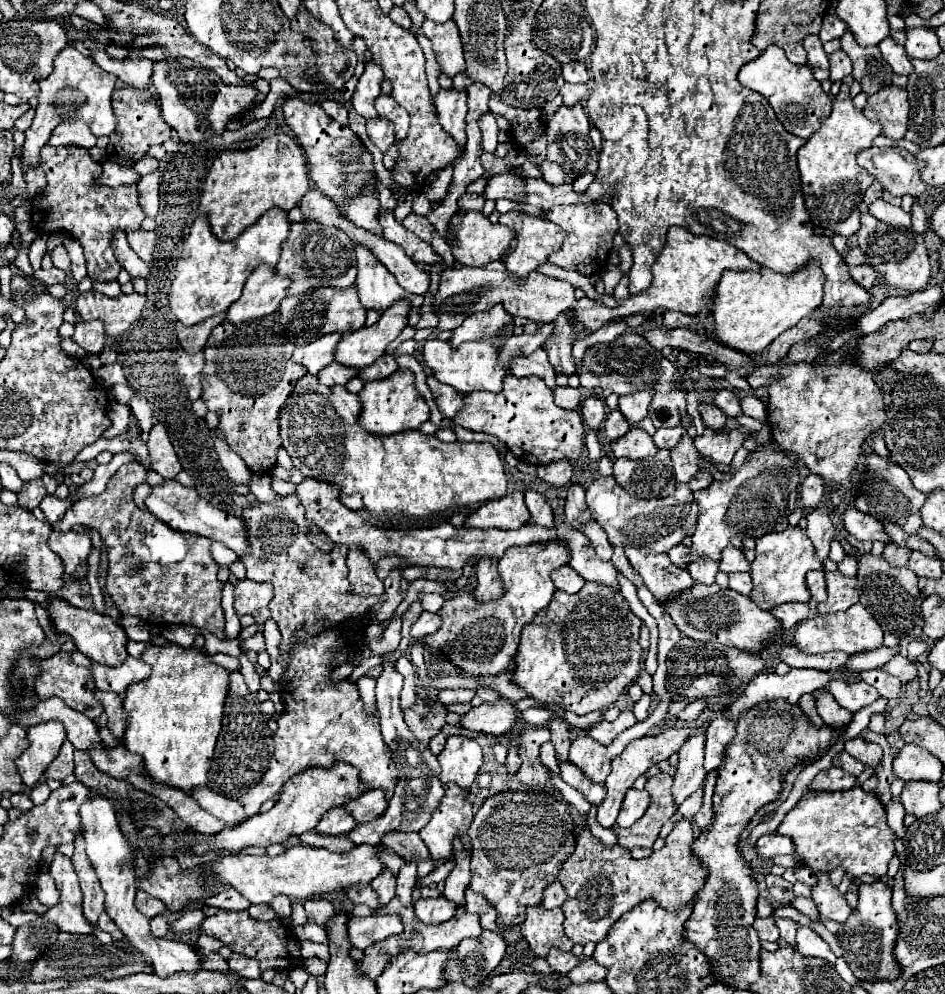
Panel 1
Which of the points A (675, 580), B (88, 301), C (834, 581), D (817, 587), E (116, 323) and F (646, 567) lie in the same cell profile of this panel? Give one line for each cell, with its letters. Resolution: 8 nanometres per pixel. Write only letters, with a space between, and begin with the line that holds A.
A F
B E
C
D

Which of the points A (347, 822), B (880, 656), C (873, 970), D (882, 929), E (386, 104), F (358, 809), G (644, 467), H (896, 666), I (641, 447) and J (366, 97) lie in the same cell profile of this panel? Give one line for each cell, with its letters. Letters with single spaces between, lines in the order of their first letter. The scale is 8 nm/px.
A
B
C D
E
F
G
H
I
J

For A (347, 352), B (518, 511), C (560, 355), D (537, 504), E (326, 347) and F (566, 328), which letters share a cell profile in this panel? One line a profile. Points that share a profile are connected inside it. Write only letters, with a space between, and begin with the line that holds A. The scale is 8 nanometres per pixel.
A
B
C F
D
E

